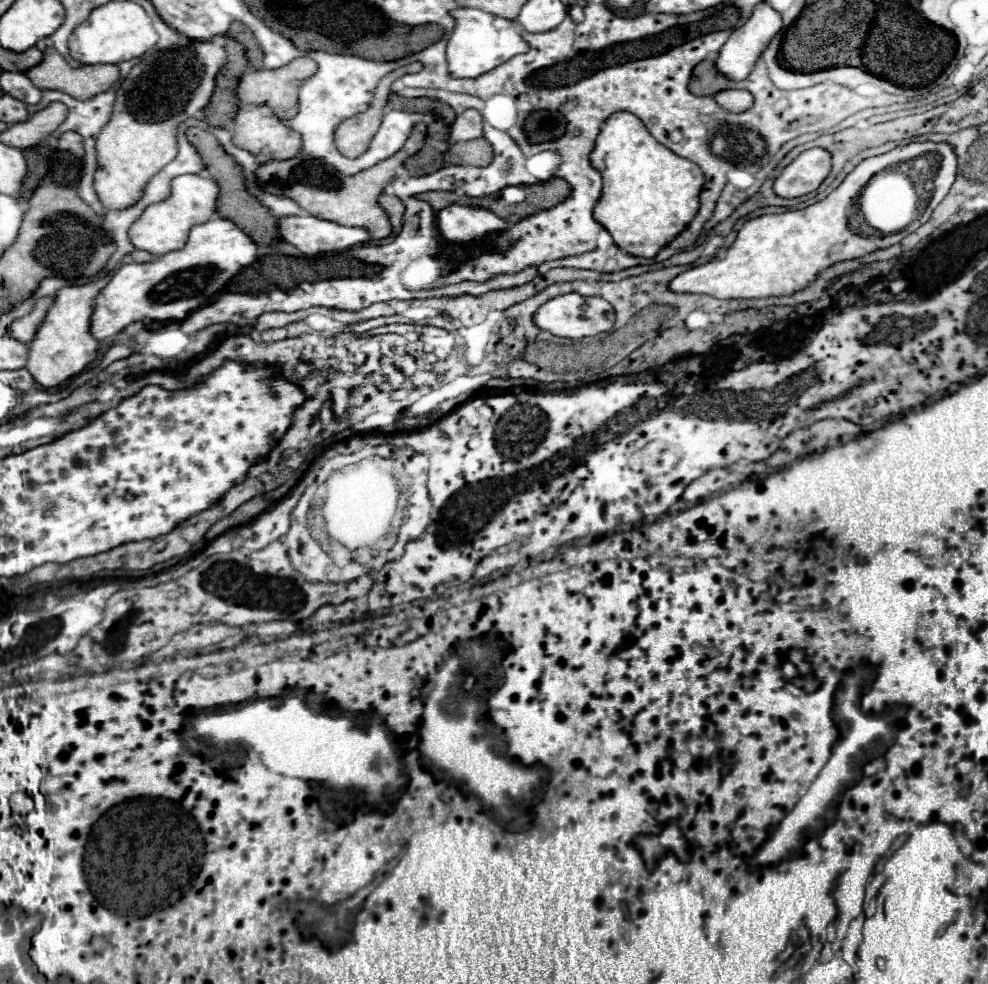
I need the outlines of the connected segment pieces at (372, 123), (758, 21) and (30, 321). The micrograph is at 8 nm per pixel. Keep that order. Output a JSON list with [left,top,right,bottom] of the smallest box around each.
[[336,73,390,159],[716,3,784,81],[8,297,52,343]]

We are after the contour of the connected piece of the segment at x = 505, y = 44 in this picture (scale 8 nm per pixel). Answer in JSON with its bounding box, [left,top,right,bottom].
[448,9,530,77]

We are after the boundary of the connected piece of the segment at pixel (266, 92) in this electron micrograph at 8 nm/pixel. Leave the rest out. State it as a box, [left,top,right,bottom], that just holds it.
[238,57,316,121]

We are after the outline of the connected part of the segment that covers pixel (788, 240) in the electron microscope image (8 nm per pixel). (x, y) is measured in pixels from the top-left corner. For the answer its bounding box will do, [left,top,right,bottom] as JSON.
[668,143,956,299]

